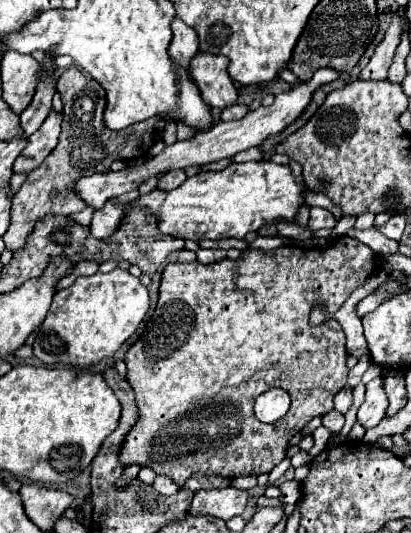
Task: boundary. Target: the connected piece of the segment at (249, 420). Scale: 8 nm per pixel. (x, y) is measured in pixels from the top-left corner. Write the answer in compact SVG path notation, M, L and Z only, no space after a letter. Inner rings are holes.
M342 236L342 242L336 242L324 250L310 250L304 252L298 246L280 246L276 250L244 250L242 256L238 260L222 260L222 262L214 262L214 264L200 264L200 262L190 262L190 264L166 264L164 272L162 272L162 280L160 280L160 292L158 292L158 304L156 310L152 312L150 320L146 322L144 332L140 334L140 338L128 348L126 352L126 366L128 366L128 374L126 380L132 386L134 394L136 394L136 406L138 406L138 422L132 426L132 430L124 436L124 444L120 448L118 460L122 466L130 466L130 464L138 464L138 466L148 466L152 468L156 474L160 476L168 476L172 478L178 486L182 486L190 472L210 472L210 474L218 474L224 478L238 478L238 476L260 476L260 474L268 474L276 464L280 464L284 460L284 452L290 446L290 440L294 438L294 434L298 434L312 418L322 416L326 410L332 408L332 400L336 396L338 390L342 390L346 386L346 376L348 376L348 366L346 366L346 336L340 328L340 324L336 320L328 320L322 326L310 326L308 314L314 306L314 302L322 302L326 306L328 312L338 312L338 308L346 302L346 298L366 282L366 276L370 276L370 272L376 270L376 256L374 252L348 236ZM270 388L282 388L290 394L292 398L292 406L290 412L280 418L274 424L262 424L254 418L252 406L254 400L270 390Z

